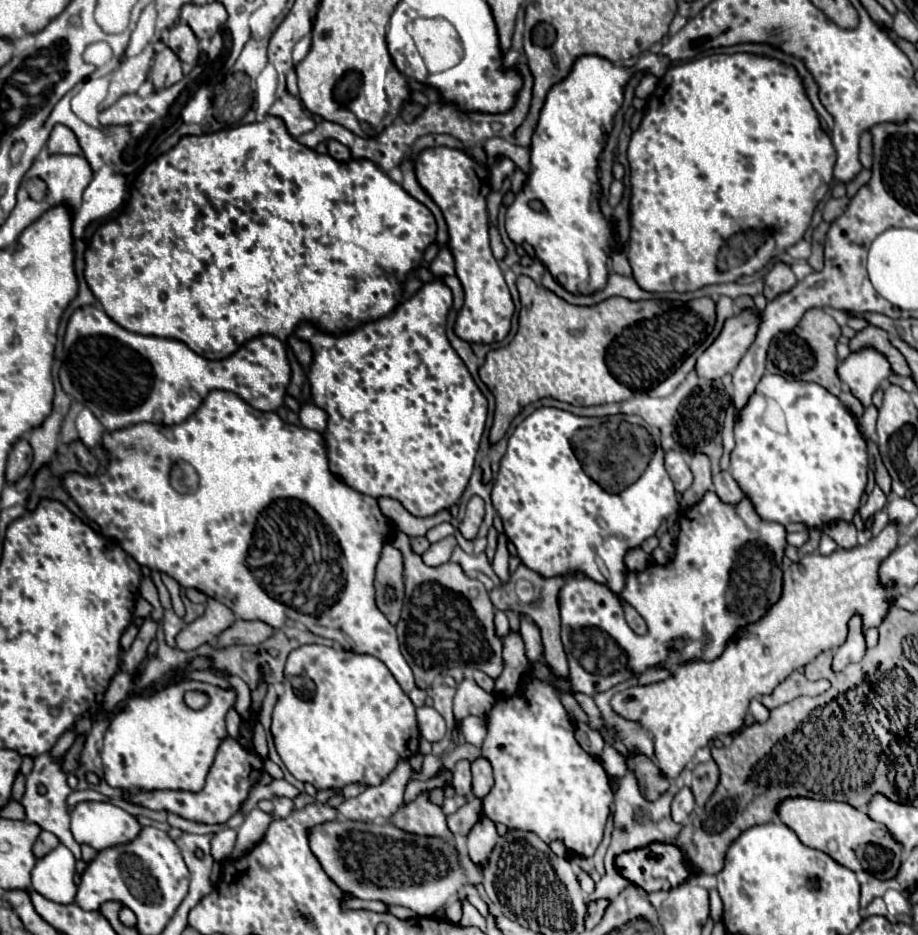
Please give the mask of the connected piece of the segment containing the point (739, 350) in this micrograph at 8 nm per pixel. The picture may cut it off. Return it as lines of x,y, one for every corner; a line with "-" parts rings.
743,308
735,316
727,318
721,334
715,342
697,358
699,376
707,378
723,378
731,374
743,354
749,350
755,340
757,328
761,322
761,314
757,308

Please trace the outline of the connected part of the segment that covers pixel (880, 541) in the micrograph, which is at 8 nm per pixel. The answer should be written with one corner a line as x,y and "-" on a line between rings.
887,524
877,536
873,536
865,546
855,546
851,550
837,548
829,556
821,554
805,554
803,560
791,564
783,572
783,596
777,604
769,608
769,612
753,624
753,634
743,634
731,638
725,652
713,662
695,662
677,666
673,674
651,686
633,686
625,692
619,692
611,698
611,708
625,720
639,724
653,736
655,744
655,762
665,778
677,778
681,770
695,758
697,748
707,746
713,738
721,734
733,734
743,728
747,708
751,698
759,698
771,694
779,682
783,682
793,670
807,666
821,652
837,648
847,638
847,622
853,614
861,614
863,628
879,626
887,614
887,590
879,584
877,568
881,560
885,560
897,544
897,526

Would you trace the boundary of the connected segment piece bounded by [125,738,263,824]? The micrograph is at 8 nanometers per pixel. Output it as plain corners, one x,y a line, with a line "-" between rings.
227,738
219,746
219,752
215,756
215,762
207,774
207,782
201,792
191,794
191,792
173,792
173,790
155,790
155,792
139,790
139,792
129,792
125,798
129,802
137,802
151,810
175,812
193,822
207,822
207,824
227,822
241,808
241,802
247,798
251,786
259,780
261,772
263,772
263,760
255,752
241,748
241,744
235,742
233,738

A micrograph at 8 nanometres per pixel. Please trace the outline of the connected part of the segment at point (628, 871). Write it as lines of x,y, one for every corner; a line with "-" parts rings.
651,844
633,852
625,852
617,856
617,866
621,874
631,880
635,886
641,886
645,892
657,892
657,890
671,890
685,882
689,876
695,876
697,872
691,870
691,862
683,858
683,850
675,844

